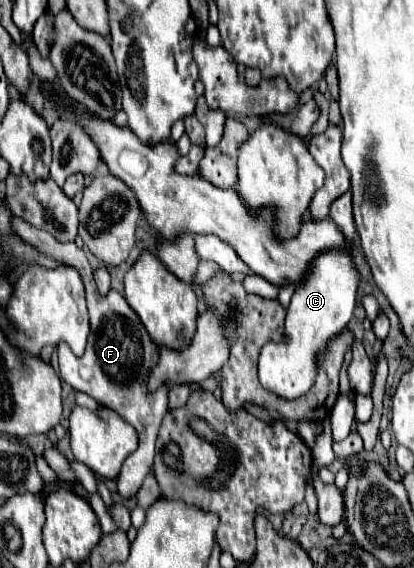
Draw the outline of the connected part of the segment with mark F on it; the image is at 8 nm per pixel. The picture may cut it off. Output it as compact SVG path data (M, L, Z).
M41 231L41 239L35 239L35 243L29 241L29 245L37 247L41 253L49 255L51 259L59 259L63 265L73 265L83 277L85 293L87 293L87 309L91 317L91 333L87 341L87 349L83 357L75 357L67 343L59 343L57 345L59 371L61 371L61 379L67 381L73 389L91 395L97 403L113 409L137 429L139 449L133 455L129 455L129 459L125 459L121 467L121 475L117 477L119 495L131 497L139 491L145 477L151 473L159 427L169 411L169 387L161 385L157 391L149 391L147 387L151 369L159 361L159 345L149 337L147 329L141 325L139 317L135 315L135 311L129 307L127 299L121 293L111 289L107 295L101 295L97 291L93 279L93 267L89 265L83 249L79 249L75 243L61 243L45 231Z

